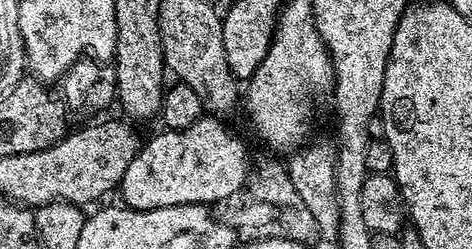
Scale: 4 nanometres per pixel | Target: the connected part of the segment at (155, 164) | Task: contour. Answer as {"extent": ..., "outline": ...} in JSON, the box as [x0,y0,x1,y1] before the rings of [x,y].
{"extent":[118,114,250,212],"outline":[[[211,114],[205,115],[194,126],[186,130],[160,130],[157,136],[152,136],[140,145],[140,153],[126,166],[126,174],[120,179],[118,196],[121,196],[127,207],[145,212],[155,208],[165,208],[171,204],[206,204],[213,205],[214,200],[224,200],[247,185],[250,175],[248,164],[248,148],[236,136],[228,133],[223,119]]]}

